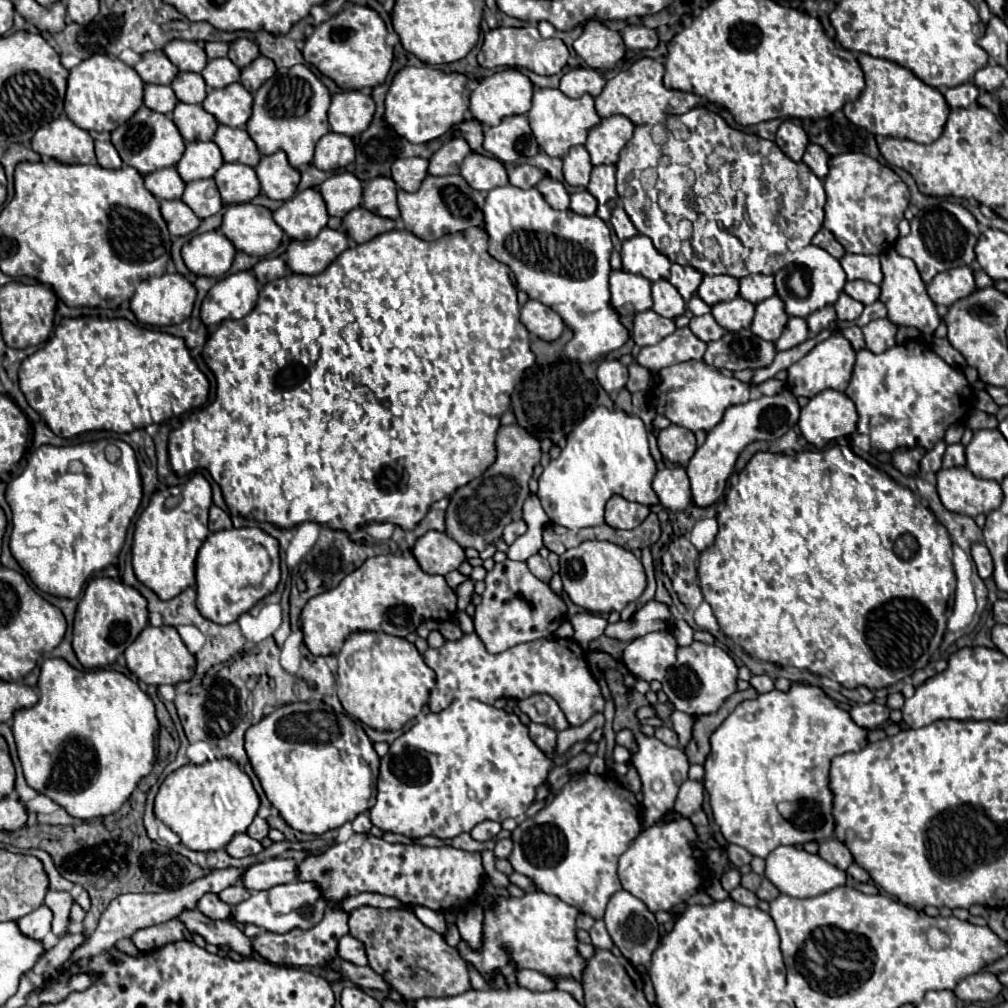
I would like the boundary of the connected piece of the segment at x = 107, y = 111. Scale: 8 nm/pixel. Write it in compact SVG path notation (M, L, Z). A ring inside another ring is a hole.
M93 55L69 71L65 113L85 131L113 131L143 105L143 81L137 71L111 55Z

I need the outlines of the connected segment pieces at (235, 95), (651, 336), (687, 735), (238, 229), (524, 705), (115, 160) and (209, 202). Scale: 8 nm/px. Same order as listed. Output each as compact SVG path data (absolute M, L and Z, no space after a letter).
M241 83L213 89L203 101L203 109L211 113L217 123L229 127L243 127L251 117L251 105L253 97Z
M643 311L635 315L635 325L633 325L633 341L639 347L647 347L647 345L655 345L661 339L665 339L667 335L671 335L675 331L675 323L671 319L665 319L661 315L657 315L655 311Z
M673 711L671 713L671 723L673 723L673 731L679 735L679 745L685 747L691 739L691 727L693 727L693 717L681 711Z
M253 203L229 205L223 213L221 231L235 249L255 257L273 253L283 237L283 229L273 221L271 211Z
M531 695L523 701L519 701L519 709L529 715L529 719L533 723L543 723L548 725L555 731L563 731L569 728L569 723L563 715L563 711L559 709L559 705L555 703L555 699L551 699L549 695Z
M95 141L95 153L97 153L97 163L105 169L119 169L123 165L111 141Z
M199 179L187 183L181 201L189 205L199 219L207 219L223 209L223 201L213 179Z

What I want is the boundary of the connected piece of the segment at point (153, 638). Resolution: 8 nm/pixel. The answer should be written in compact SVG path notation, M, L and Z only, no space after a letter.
M147 625L139 637L125 649L125 659L127 659L127 667L129 671L143 683L147 685L177 685L181 681L187 681L189 677L193 677L193 669L195 669L195 657L193 653L189 653L189 649L185 647L185 643L181 641L179 633L175 627L169 625L161 625L161 627L151 627Z

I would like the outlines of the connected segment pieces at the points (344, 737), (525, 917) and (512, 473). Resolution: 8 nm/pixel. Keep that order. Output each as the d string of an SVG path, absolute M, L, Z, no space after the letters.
M297 701L279 705L273 713L265 715L259 723L245 731L245 751L249 763L267 795L271 805L281 813L285 823L301 833L321 835L353 821L357 813L371 809L377 793L379 755L365 731L347 715L337 715L333 707L321 701Z
M541 889L525 891L523 897L497 897L489 909L483 909L483 941L481 949L473 949L463 939L457 945L459 955L473 965L489 987L495 983L495 971L499 971L507 985L515 985L515 973L519 969L535 969L547 977L583 979L587 961L577 951L577 919L579 911L555 895Z
M519 425L499 427L495 445L495 463L479 479L473 479L469 485L457 489L449 497L449 507L445 509L445 533L453 537L463 549L473 547L483 551L487 545L501 539L503 527L507 523L521 519L521 505L529 495L527 483L531 479L533 467L541 459L539 441Z

